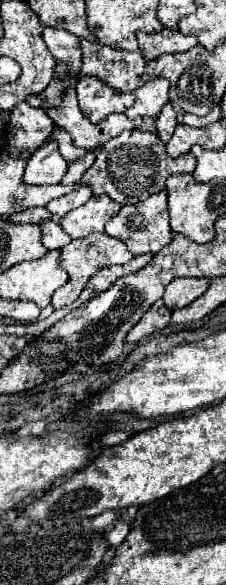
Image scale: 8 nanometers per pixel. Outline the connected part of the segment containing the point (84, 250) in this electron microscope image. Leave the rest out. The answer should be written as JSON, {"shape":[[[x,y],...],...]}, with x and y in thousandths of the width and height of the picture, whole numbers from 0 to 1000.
{"shape":[[[465,397],[447,400],[403,400],[385,407],[358,407],[358,410],[314,410],[314,417],[296,417],[279,427],[270,427],[270,458],[305,468],[305,482],[288,489],[270,489],[261,496],[243,496],[235,503],[235,526],[279,526],[296,520],[314,520],[323,513],[350,509],[350,503],[367,499],[376,485],[394,482],[403,472],[420,472],[447,458],[465,455],[491,455],[491,451],[553,451],[571,448],[588,438],[580,431],[562,427],[562,421],[518,410],[518,407],[491,407],[473,403]]]}

